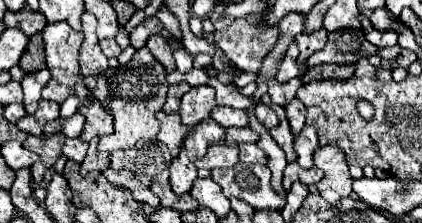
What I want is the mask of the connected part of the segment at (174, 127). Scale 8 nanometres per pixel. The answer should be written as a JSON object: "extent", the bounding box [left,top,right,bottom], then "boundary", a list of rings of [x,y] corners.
{"extent":[158,113,188,157],"boundary":[[[162,113],[160,117],[160,131],[158,131],[158,141],[168,145],[170,155],[176,157],[180,151],[180,145],[188,133],[188,127],[180,121],[178,113]]]}

